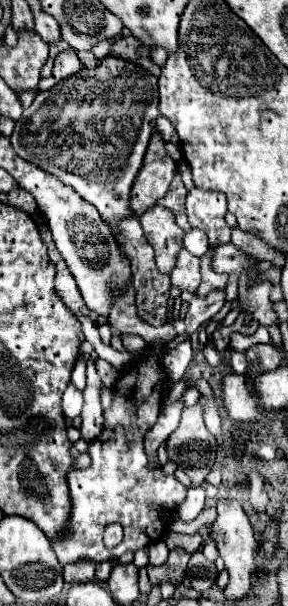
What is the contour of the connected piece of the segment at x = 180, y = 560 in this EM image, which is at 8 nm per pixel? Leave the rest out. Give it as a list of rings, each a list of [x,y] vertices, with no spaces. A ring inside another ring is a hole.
[[[172,549],[170,557],[164,565],[154,567],[154,565],[146,565],[148,569],[148,577],[152,585],[160,585],[164,581],[170,581],[174,585],[178,585],[184,575],[186,575],[186,563],[190,559],[190,553],[186,553],[184,549]]]

